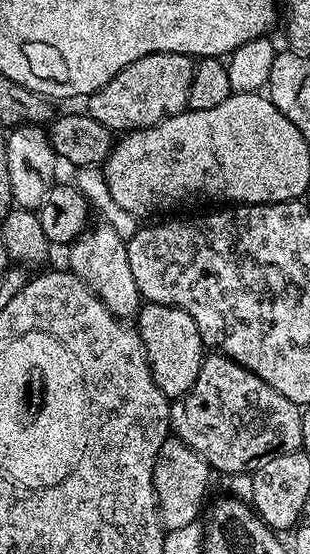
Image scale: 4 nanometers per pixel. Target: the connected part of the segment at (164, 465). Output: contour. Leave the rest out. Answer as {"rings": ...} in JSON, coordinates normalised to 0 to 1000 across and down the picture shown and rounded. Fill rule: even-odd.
{"rings":[[[542,789],[519,810],[506,810],[506,832],[494,839],[494,883],[513,913],[513,942],[539,958],[597,955],[645,935],[671,899],[668,877],[677,875],[681,863],[687,852],[668,834],[632,814],[610,810],[597,796]]]}

